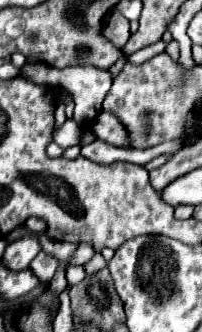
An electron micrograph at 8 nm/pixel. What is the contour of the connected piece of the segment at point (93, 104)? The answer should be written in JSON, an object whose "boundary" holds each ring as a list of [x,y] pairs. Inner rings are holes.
{"boundary":[[[37,62],[37,64],[25,64],[21,68],[21,72],[25,72],[29,76],[29,80],[37,82],[37,84],[57,84],[57,86],[63,86],[75,100],[75,116],[73,120],[77,124],[85,124],[89,120],[93,120],[93,116],[97,116],[97,112],[101,112],[101,104],[103,104],[103,98],[107,96],[109,88],[111,88],[111,72],[109,70],[101,70],[101,68],[95,68],[91,64],[81,64],[81,66],[67,66],[67,68],[51,68],[43,62]]]}

